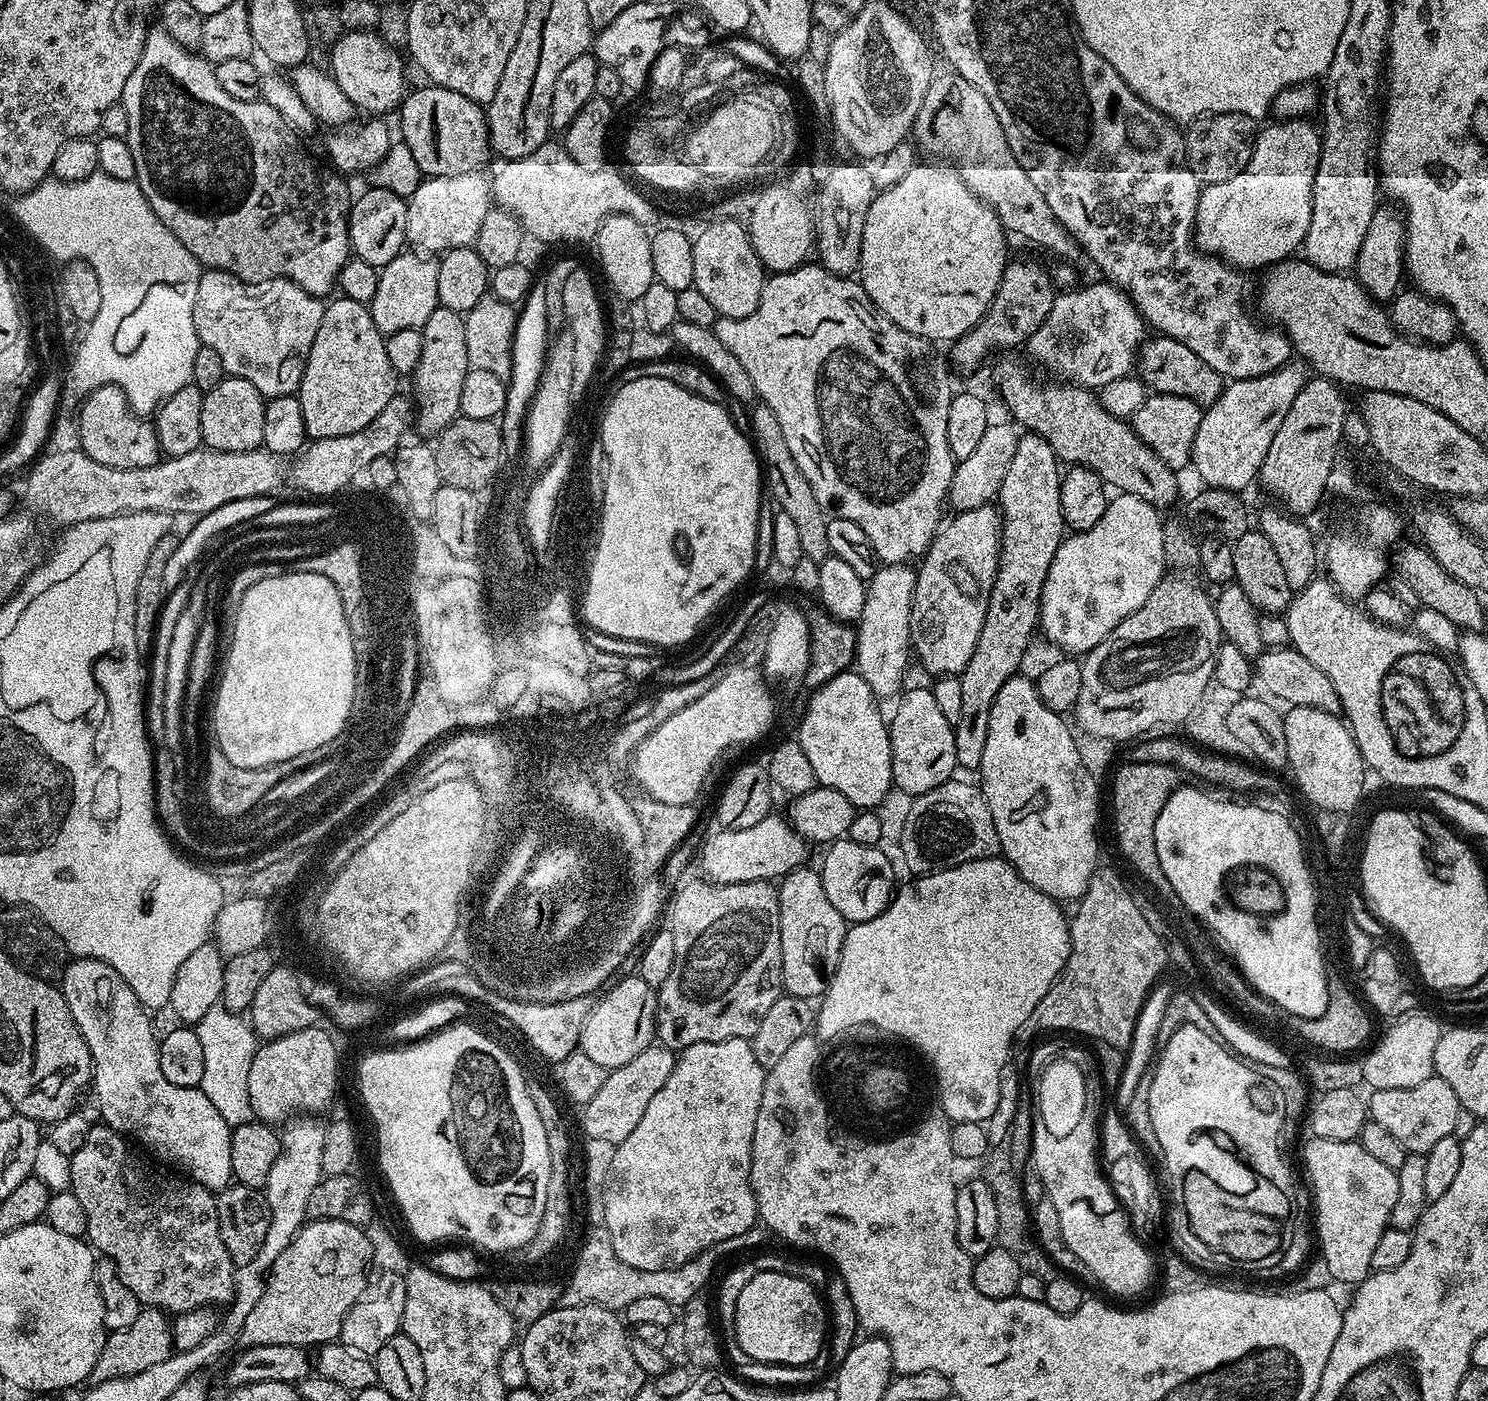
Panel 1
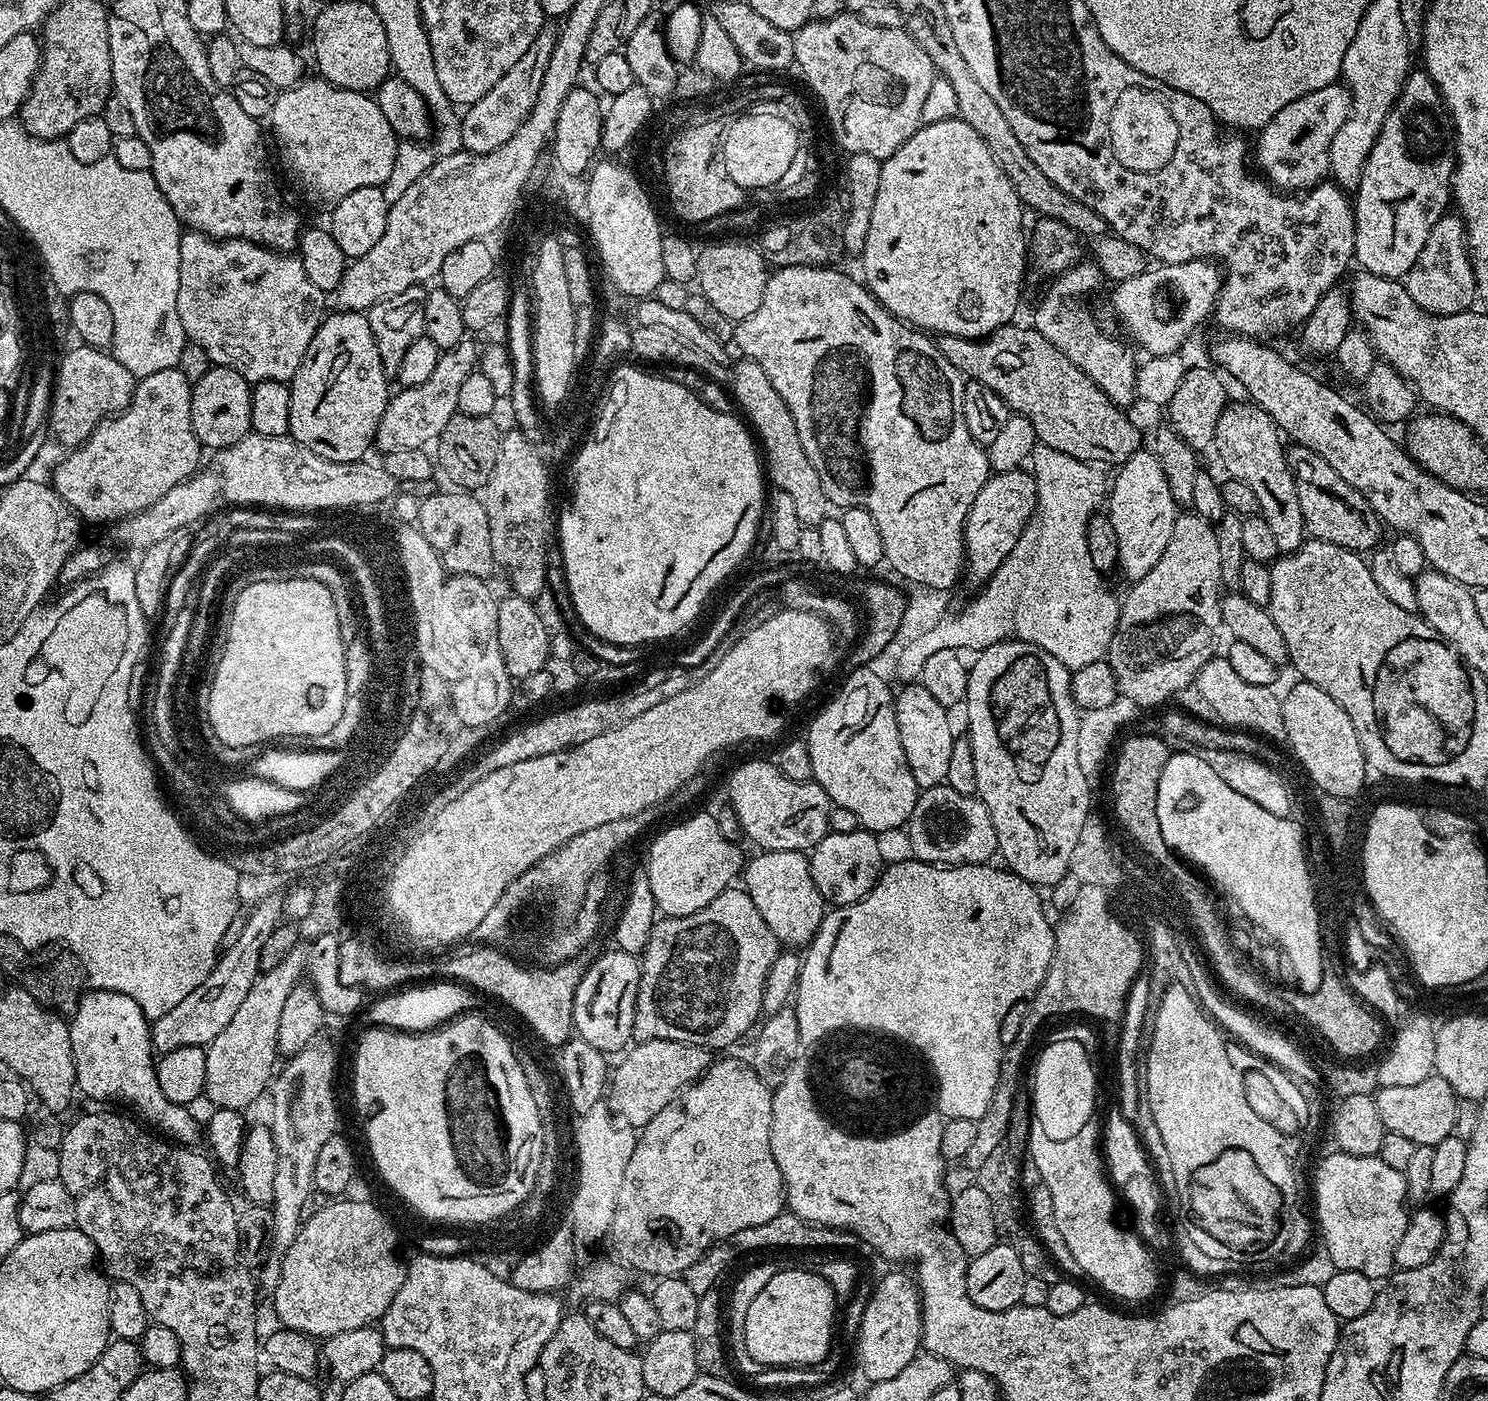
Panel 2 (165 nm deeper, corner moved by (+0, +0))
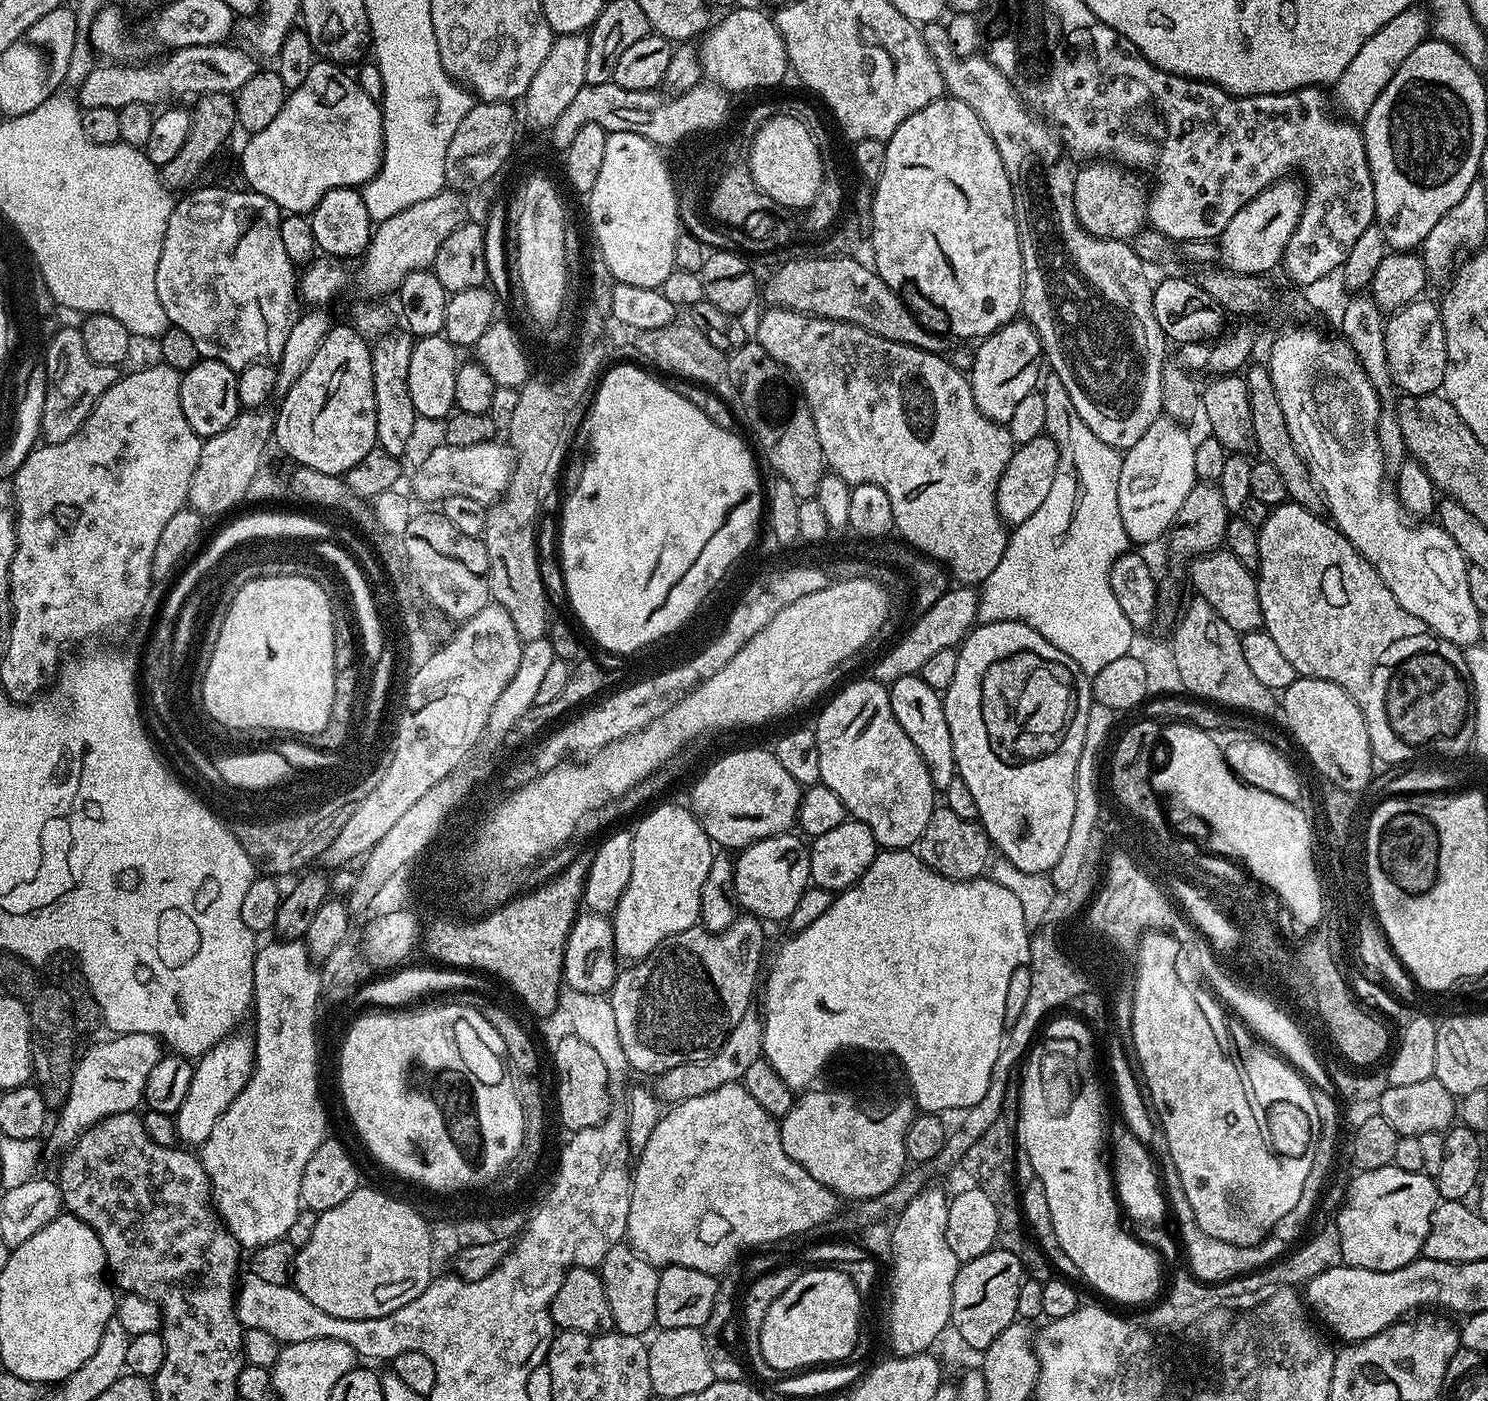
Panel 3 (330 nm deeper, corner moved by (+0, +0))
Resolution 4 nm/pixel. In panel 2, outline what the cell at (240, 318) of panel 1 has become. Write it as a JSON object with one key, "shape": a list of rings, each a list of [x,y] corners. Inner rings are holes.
{"shape":[[[191,230],[181,235],[178,318],[182,318],[184,335],[206,350],[213,365],[238,370],[249,382],[291,381],[326,315],[324,300],[326,294],[310,282],[299,255],[277,252],[249,240],[214,240]]]}

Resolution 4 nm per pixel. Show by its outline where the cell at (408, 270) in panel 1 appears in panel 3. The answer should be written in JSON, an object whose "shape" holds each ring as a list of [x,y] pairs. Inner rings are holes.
{"shape":[[[407,330],[389,331],[371,345],[374,370],[374,406],[376,407],[376,443],[390,455],[400,458],[416,432],[418,417],[410,402],[410,354],[414,337]]]}

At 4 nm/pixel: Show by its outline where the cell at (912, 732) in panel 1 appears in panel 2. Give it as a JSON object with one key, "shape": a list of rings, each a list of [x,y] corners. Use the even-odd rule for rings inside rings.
{"shape":[[[918,682],[903,685],[895,693],[896,721],[898,722],[898,738],[902,738],[902,750],[906,754],[906,762],[910,766],[910,774],[914,774],[917,789],[933,788],[945,783],[949,769],[950,752],[954,732],[949,709],[937,702],[926,686]]]}

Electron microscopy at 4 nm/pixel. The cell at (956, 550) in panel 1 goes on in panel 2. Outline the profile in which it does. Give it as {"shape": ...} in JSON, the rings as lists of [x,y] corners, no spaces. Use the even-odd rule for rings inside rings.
{"shape":[[[1015,468],[1009,472],[989,475],[987,482],[978,490],[974,506],[964,523],[964,562],[966,580],[975,586],[983,586],[998,570],[1002,562],[1014,550],[1018,538],[1028,528],[1036,510],[1036,480],[1031,471]]]}

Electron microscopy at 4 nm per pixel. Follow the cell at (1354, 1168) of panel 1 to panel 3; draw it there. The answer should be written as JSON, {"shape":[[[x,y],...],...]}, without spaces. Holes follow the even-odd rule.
{"shape":[[[1393,1163],[1378,1170],[1357,1171],[1355,1175],[1348,1193],[1344,1196],[1344,1205],[1334,1220],[1334,1227],[1338,1230],[1342,1242],[1344,1264],[1349,1268],[1389,1272],[1417,1259],[1423,1253],[1426,1234],[1430,1234],[1430,1222],[1438,1203],[1435,1179],[1424,1171],[1402,1170]]]}

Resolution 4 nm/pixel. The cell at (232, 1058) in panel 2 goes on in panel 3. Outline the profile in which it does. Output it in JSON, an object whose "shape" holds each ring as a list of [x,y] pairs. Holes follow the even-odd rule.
{"shape":[[[237,1030],[225,1040],[219,1040],[211,1051],[195,1061],[190,1078],[190,1090],[186,1090],[186,1099],[174,1114],[177,1137],[185,1145],[199,1146],[206,1142],[206,1138],[210,1138],[214,1122],[218,1122],[218,1118],[226,1114],[230,1102],[234,1102],[234,1098],[242,1094],[255,1066],[256,1042],[249,1033],[247,1036],[244,1030]]]}

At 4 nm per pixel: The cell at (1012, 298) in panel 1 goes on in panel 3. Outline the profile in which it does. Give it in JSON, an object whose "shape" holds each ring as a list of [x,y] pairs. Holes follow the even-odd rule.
{"shape":[[[1096,158],[1091,162],[1075,169],[1074,175],[1074,210],[1078,214],[1078,222],[1091,236],[1103,236],[1115,238],[1125,242],[1131,241],[1141,229],[1145,227],[1148,219],[1149,185],[1144,185],[1144,180],[1139,171],[1125,166],[1119,162],[1113,162],[1107,158]]]}

